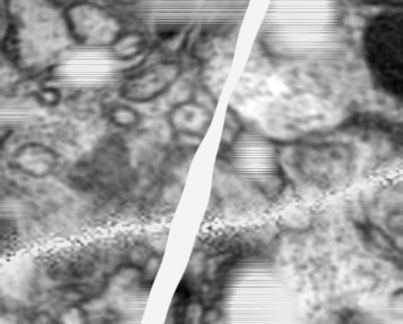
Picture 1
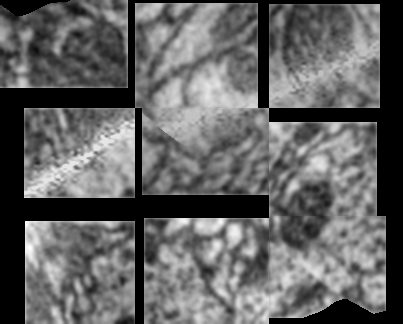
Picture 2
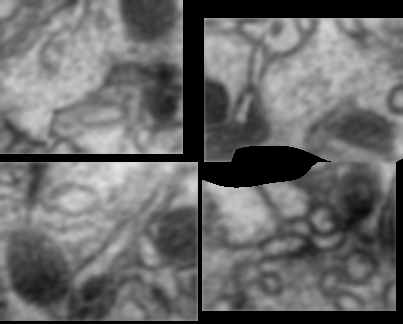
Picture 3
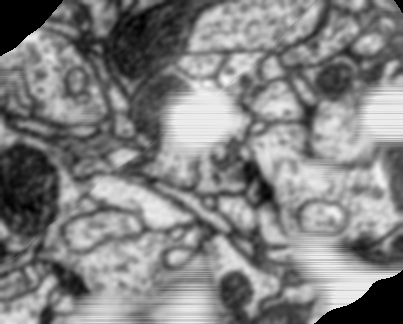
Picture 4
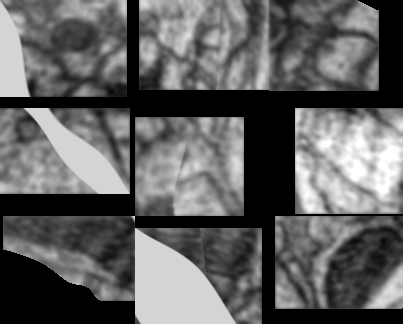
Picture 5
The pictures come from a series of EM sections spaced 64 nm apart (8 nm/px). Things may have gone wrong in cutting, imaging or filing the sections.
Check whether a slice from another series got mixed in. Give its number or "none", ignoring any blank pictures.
2

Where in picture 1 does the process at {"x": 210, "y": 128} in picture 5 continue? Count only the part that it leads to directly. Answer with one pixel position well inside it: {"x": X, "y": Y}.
{"x": 190, "y": 118}

